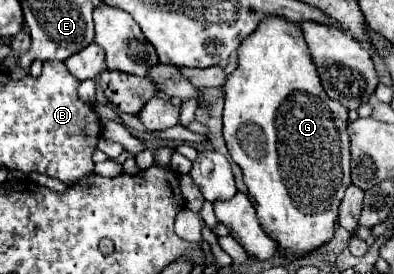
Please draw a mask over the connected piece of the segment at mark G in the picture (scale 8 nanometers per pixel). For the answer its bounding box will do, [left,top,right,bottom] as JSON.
[224,16,350,258]

